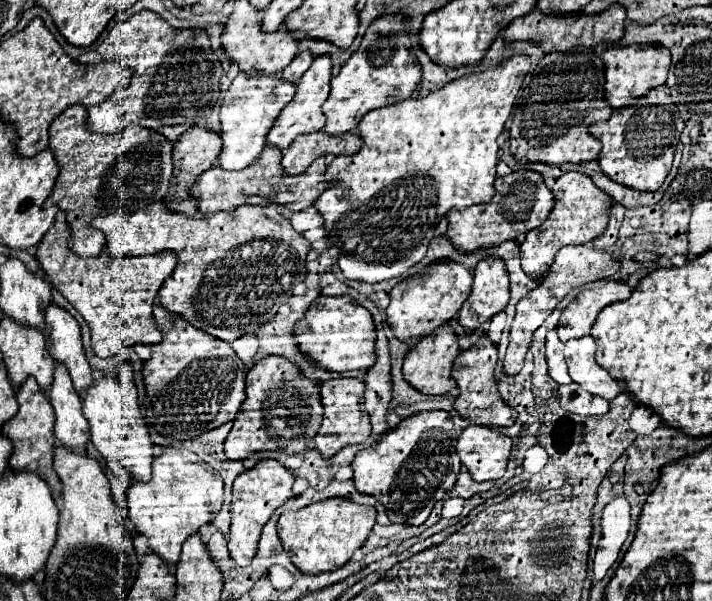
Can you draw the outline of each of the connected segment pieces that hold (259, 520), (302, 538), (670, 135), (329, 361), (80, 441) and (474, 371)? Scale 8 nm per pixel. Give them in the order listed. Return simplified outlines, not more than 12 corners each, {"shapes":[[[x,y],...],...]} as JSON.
{"shapes":[[[261,460],[233,484],[229,554],[249,566],[295,478]],[[345,498],[283,512],[277,532],[303,574],[347,564],[375,526]],[[675,104],[613,110],[591,134],[601,170],[639,192],[667,178]],[[319,296],[293,330],[335,372],[375,362],[375,324],[349,296]],[[57,364],[49,402],[55,438],[83,450],[89,424],[69,372]],[[483,344],[459,354],[453,408],[479,426],[513,426]]]}

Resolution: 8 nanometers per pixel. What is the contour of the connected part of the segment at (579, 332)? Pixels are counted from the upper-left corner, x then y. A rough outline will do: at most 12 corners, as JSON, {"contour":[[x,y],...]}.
{"contour":[[609,280],[579,292],[561,312],[559,338],[587,336],[597,314],[627,300],[629,284]]}

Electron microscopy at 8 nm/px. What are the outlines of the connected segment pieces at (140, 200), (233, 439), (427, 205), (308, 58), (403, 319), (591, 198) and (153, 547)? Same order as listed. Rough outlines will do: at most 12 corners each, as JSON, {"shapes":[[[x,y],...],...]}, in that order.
{"shapes":[[[75,104],[49,126],[69,248],[105,248],[95,216],[165,198],[173,144],[127,126],[89,134]],[[287,358],[247,374],[225,440],[229,460],[303,452],[317,434],[319,386]],[[529,58],[365,114],[315,208],[347,280],[491,202]],[[309,52],[297,54],[281,80],[299,82],[313,62]],[[435,262],[399,282],[385,310],[413,346],[453,320],[473,274]],[[589,176],[555,180],[555,208],[525,234],[521,268],[535,280],[563,246],[605,232],[611,198]],[[163,448],[129,488],[129,518],[171,566],[211,524],[221,476]]]}

